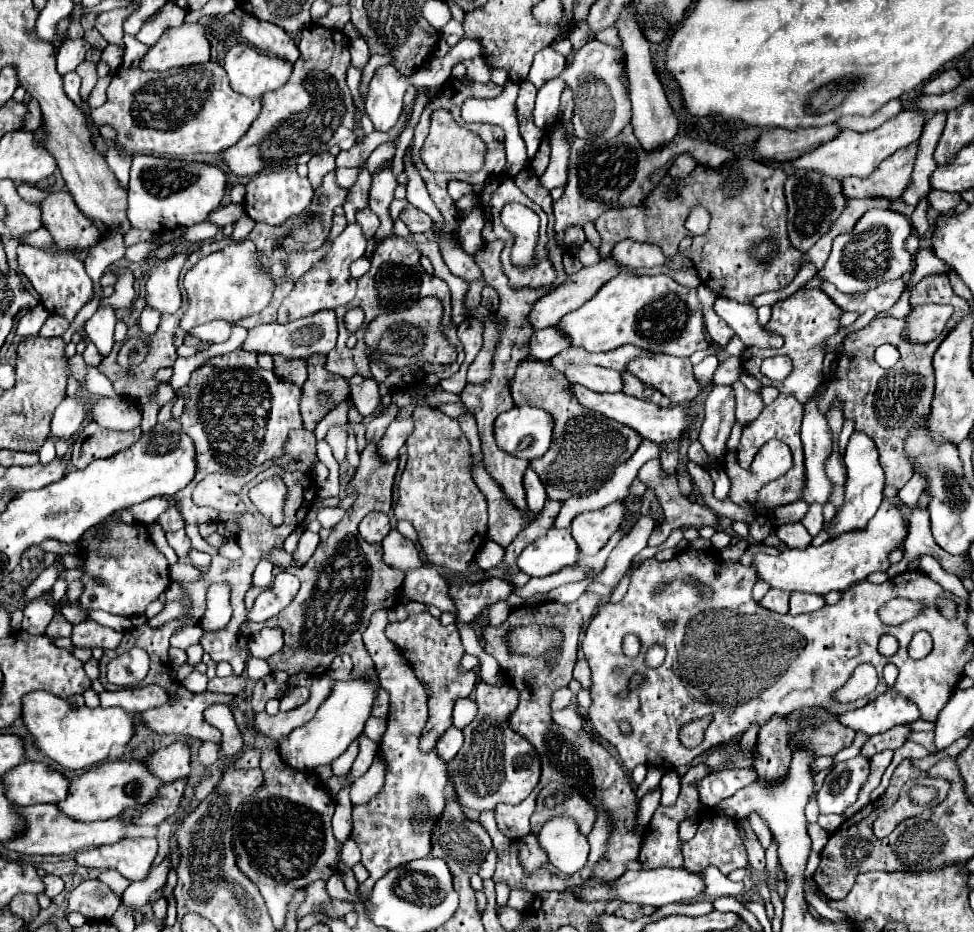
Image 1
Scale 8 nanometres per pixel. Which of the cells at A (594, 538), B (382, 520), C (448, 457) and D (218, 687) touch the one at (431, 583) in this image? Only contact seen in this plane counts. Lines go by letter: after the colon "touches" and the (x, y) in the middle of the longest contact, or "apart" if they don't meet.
A: apart
B: apart
C: touches (435, 566)
D: apart

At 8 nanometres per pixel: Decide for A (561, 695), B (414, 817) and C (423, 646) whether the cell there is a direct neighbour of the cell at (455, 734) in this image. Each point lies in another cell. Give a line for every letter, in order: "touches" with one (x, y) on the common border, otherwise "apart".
A: apart
B: touches (441, 755)
C: touches (441, 735)

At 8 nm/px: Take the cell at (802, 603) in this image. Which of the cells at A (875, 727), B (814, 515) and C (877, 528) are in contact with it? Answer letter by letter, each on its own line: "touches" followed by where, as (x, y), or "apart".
A: apart
B: apart
C: touches (807, 593)

